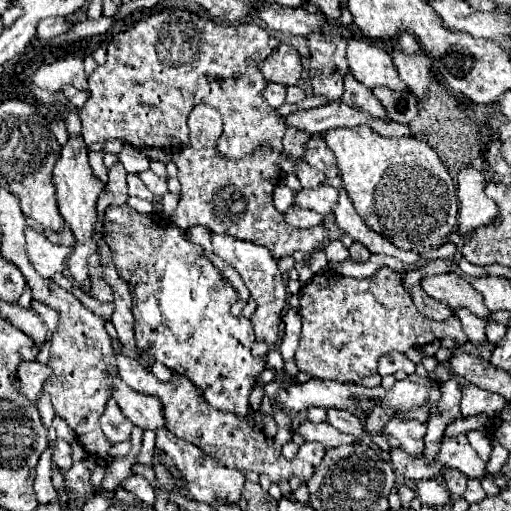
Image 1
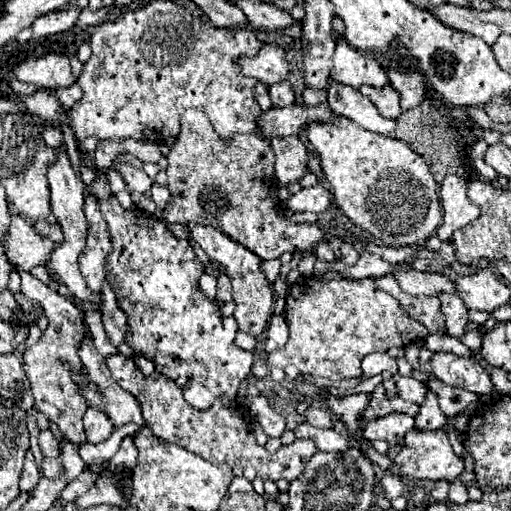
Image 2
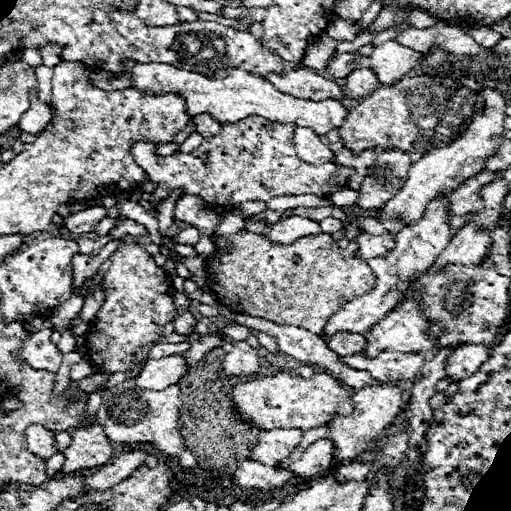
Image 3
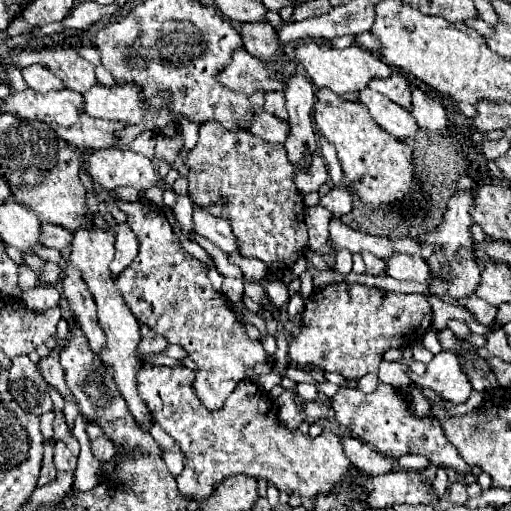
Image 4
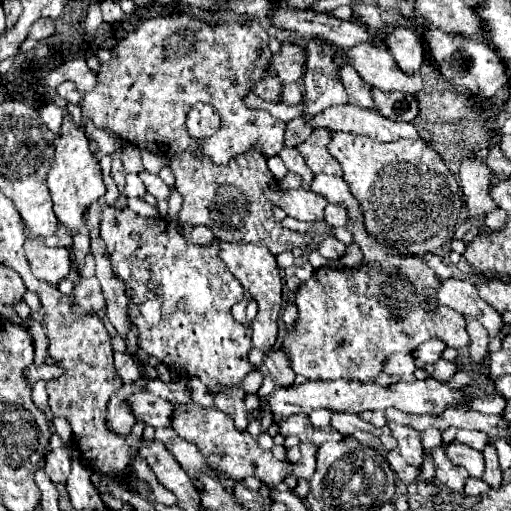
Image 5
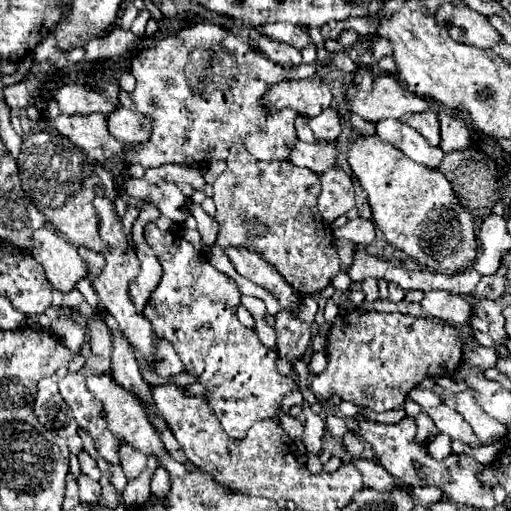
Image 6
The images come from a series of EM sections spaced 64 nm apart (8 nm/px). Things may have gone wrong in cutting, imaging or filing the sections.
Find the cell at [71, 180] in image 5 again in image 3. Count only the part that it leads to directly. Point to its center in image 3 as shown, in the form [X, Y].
[240, 94]

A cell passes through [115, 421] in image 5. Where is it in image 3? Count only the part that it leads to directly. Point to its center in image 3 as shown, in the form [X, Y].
[151, 10]

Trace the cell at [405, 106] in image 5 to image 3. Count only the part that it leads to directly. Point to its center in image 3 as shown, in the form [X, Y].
[315, 458]

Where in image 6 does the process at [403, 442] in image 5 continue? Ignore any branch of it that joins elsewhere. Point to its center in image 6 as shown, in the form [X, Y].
[441, 449]

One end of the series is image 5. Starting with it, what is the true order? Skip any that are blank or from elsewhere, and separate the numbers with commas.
5, 1, 2, 6, 4, 3

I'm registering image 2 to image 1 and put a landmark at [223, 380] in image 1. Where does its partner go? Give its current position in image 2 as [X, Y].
[207, 378]

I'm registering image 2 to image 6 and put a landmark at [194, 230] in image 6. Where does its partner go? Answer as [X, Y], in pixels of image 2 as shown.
[151, 202]

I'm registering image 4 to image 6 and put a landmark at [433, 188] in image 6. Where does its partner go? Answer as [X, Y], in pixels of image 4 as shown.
[403, 157]

